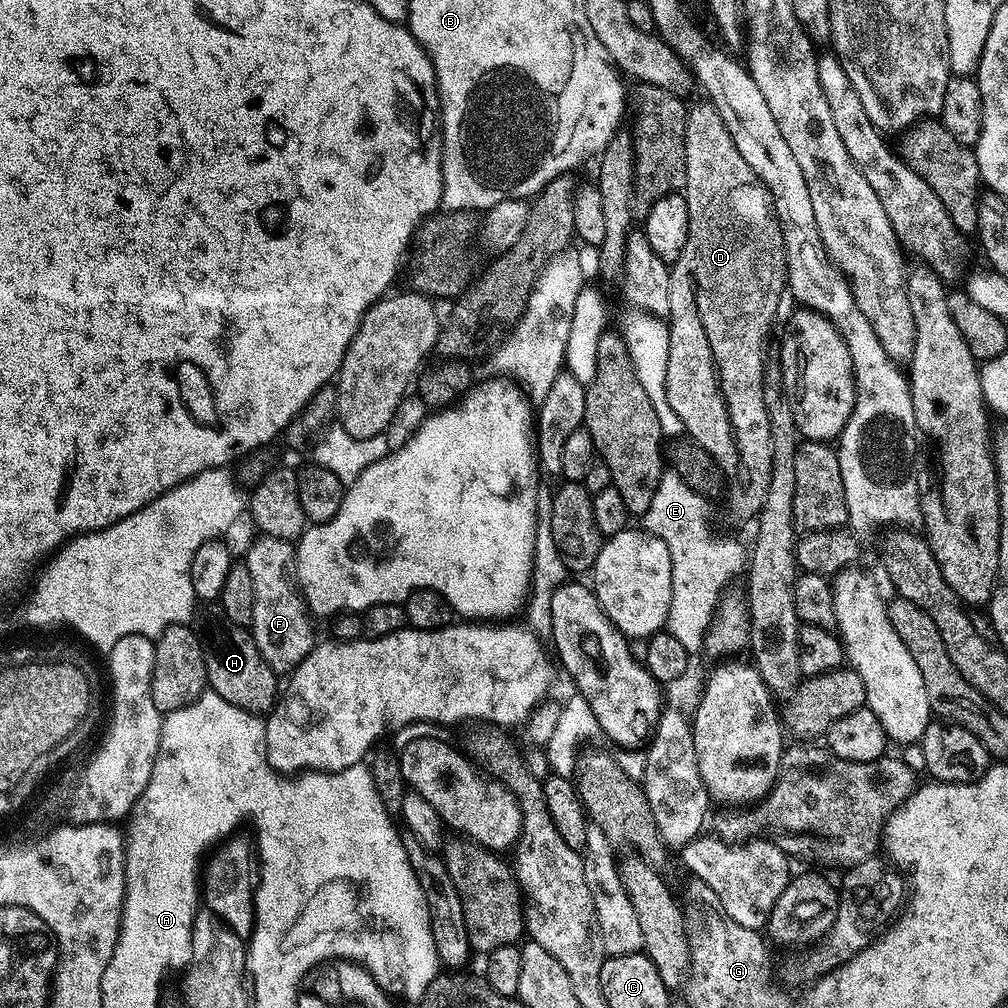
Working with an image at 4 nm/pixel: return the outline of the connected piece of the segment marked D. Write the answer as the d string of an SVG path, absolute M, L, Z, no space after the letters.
M711 102L692 104L688 109L688 125L686 126L686 182L682 195L686 198L686 206L690 210L690 226L686 246L682 246L682 254L676 263L671 265L669 312L666 317L670 334L670 358L666 362L666 398L678 418L682 418L682 426L689 437L698 442L718 462L724 472L726 491L724 499L728 502L728 512L736 520L751 521L758 516L762 502L766 498L766 486L770 486L770 470L772 469L772 439L770 438L770 418L766 418L766 402L762 398L762 378L764 377L764 342L768 338L768 330L772 319L780 308L780 295L785 295L788 283L788 263L784 253L784 230L776 216L776 208L772 205L772 195L768 187L750 170L746 158L738 154L738 146L734 146L734 138L726 130L722 118Z

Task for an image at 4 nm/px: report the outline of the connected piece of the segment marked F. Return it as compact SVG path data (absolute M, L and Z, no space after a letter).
M263 534L257 537L249 546L246 557L250 578L254 578L254 606L250 631L262 658L272 667L272 671L288 674L308 657L309 650L314 647L311 620L313 617L294 575L296 549L293 541Z

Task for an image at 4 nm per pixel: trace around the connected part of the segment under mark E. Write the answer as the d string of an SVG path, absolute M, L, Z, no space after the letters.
M665 471L663 478L658 482L658 490L654 490L654 498L650 502L650 510L642 518L643 531L651 536L662 538L663 548L670 550L670 579L672 581L672 593L670 594L670 610L666 631L674 638L678 638L690 654L699 653L704 647L704 636L708 632L712 618L716 614L716 606L724 595L728 584L736 575L743 573L746 568L746 548L743 548L736 540L715 540L708 529L708 504L705 497L700 496L674 471Z

